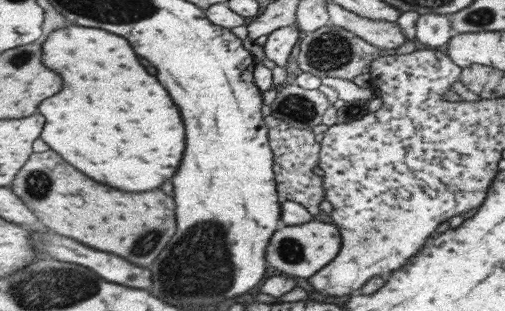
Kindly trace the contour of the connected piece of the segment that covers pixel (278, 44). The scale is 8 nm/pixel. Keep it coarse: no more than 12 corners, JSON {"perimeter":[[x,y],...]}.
{"perimeter":[[297,24],[269,34],[264,53],[286,66],[300,40]]}

